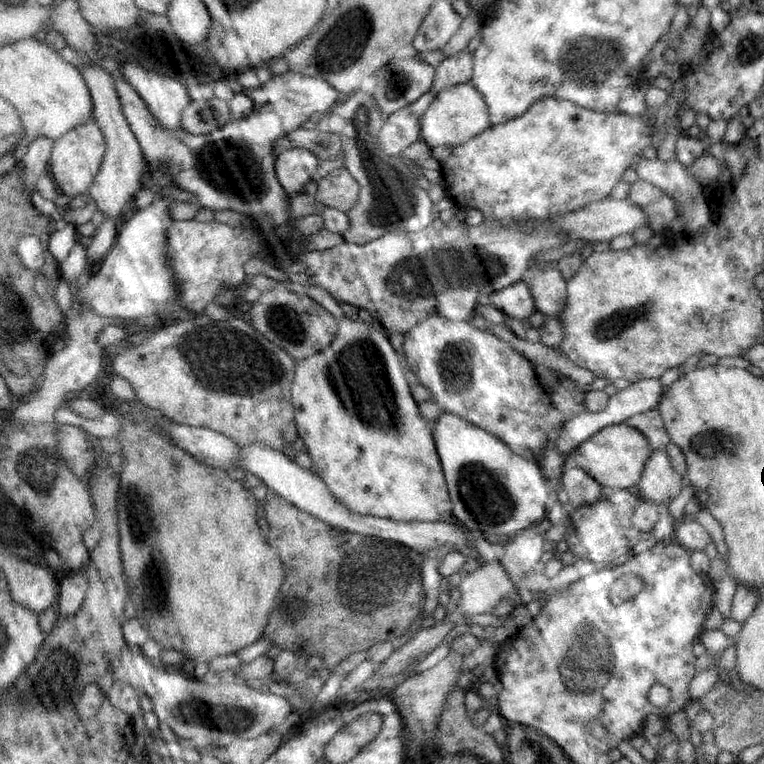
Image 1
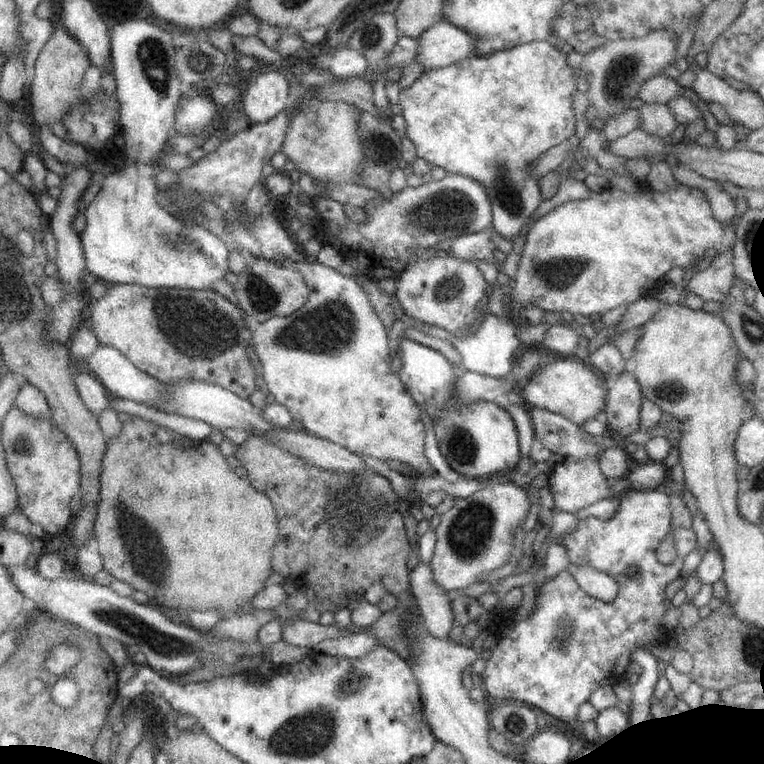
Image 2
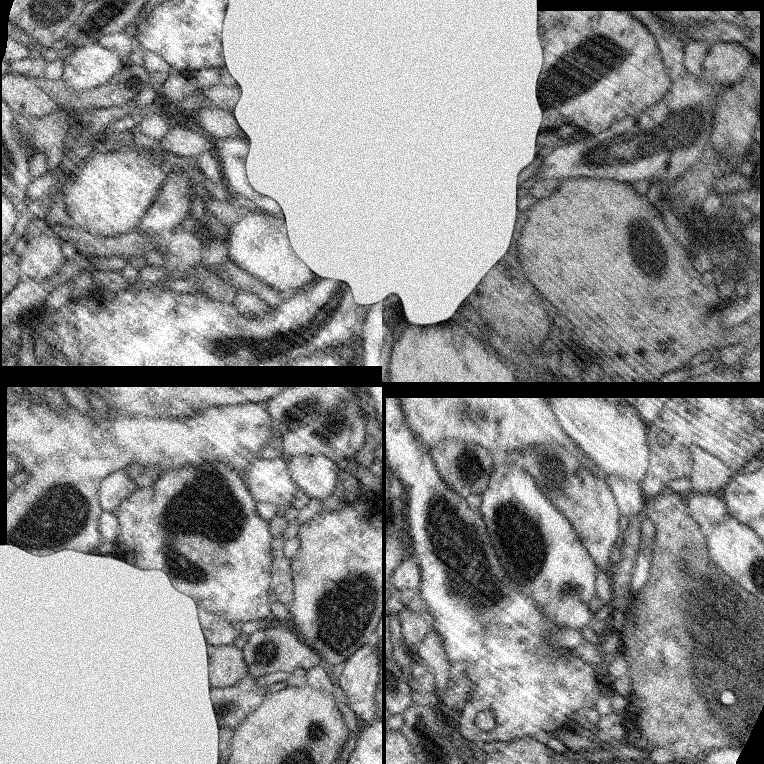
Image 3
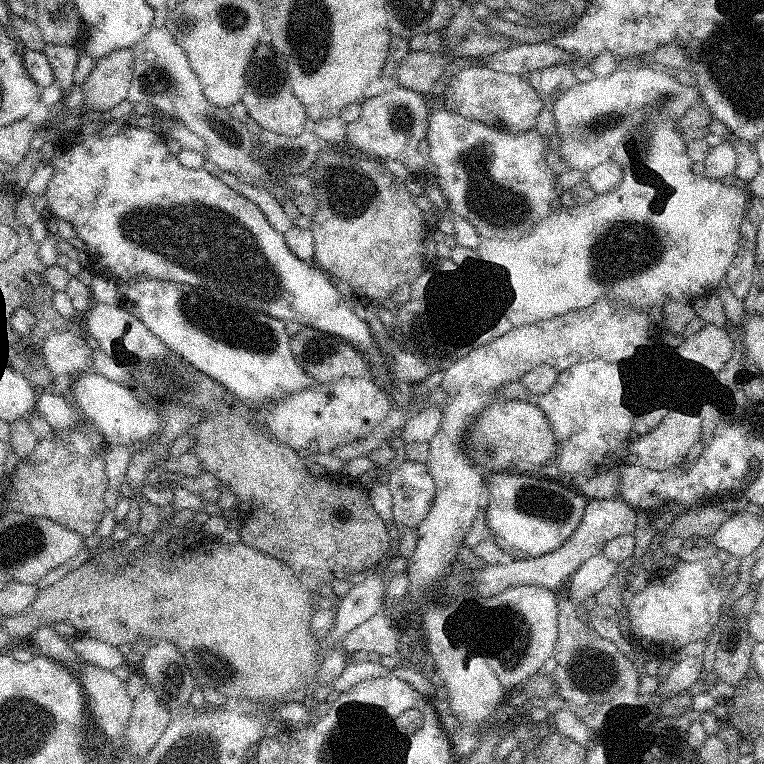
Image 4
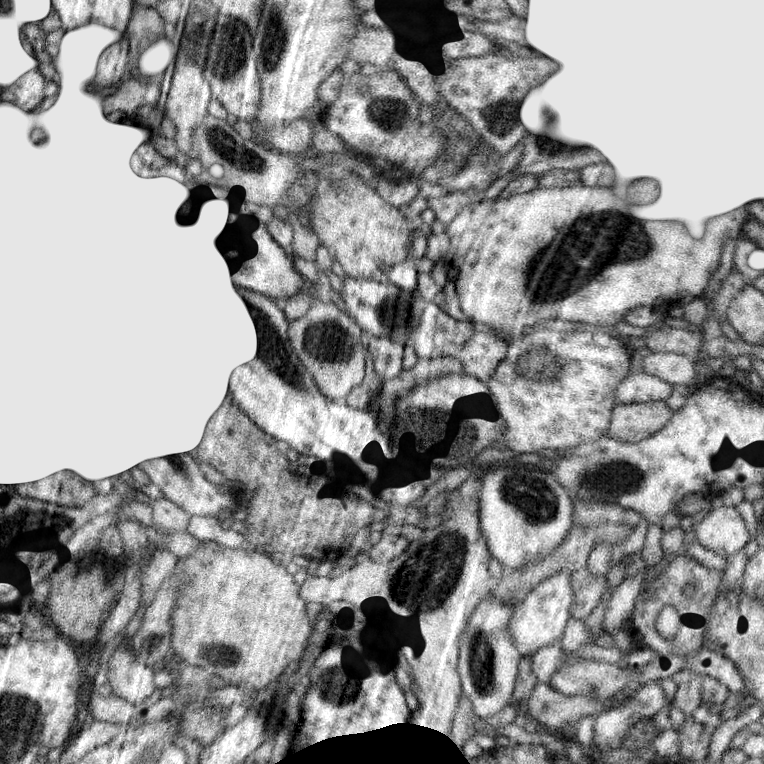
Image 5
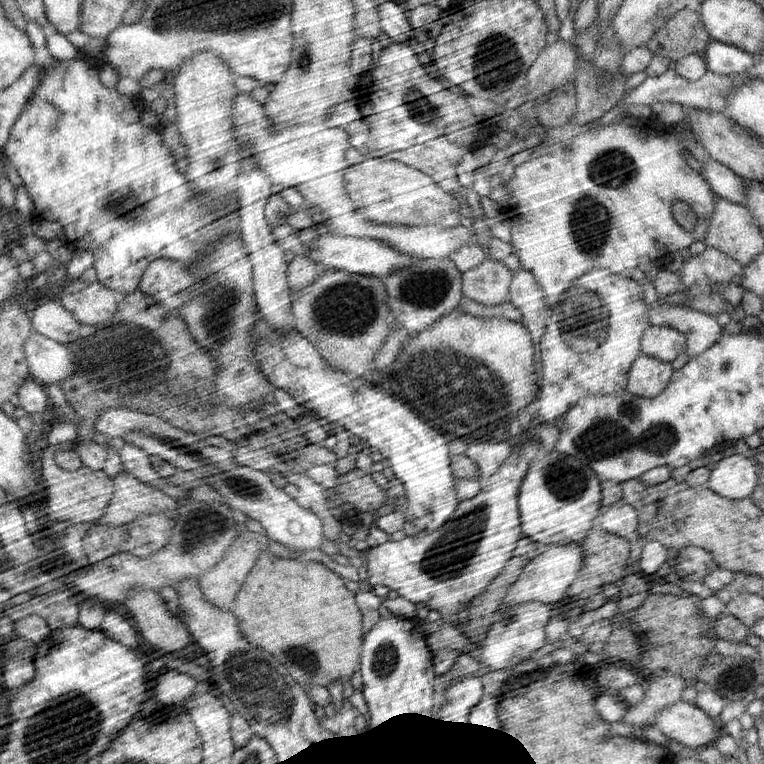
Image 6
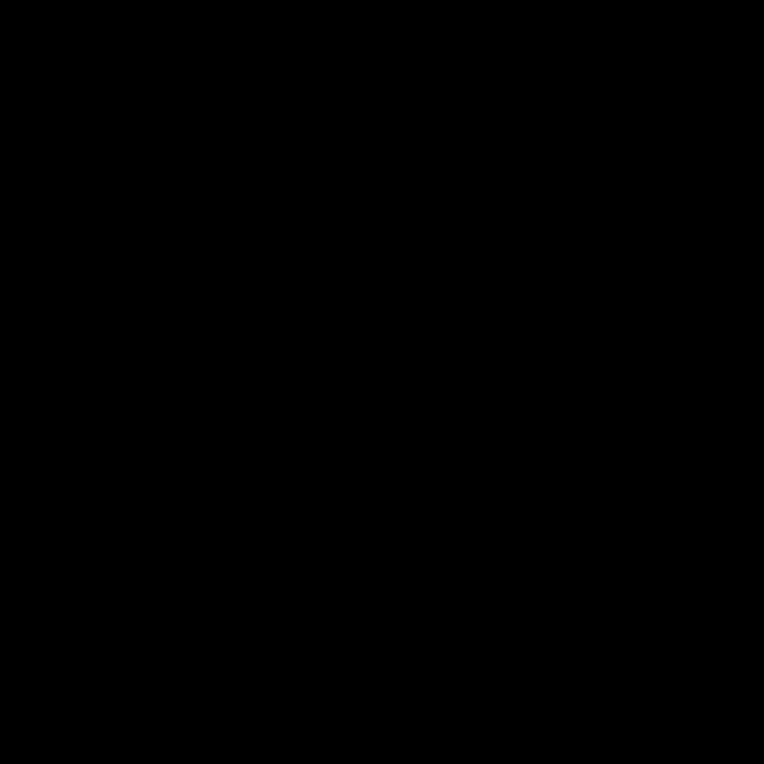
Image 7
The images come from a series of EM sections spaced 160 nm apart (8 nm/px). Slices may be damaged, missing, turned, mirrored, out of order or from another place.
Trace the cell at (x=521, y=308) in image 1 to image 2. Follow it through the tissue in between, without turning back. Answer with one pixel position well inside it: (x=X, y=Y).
(x=478, y=247)

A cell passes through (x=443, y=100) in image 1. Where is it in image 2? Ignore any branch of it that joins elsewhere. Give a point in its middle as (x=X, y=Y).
(x=444, y=44)

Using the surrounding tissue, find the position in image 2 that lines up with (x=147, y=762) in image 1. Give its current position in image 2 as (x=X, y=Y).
(x=136, y=700)

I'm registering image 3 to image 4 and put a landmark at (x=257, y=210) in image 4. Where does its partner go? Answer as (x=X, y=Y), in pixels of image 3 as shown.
(x=425, y=613)

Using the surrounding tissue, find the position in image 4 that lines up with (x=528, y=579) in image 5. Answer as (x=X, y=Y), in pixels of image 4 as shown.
(x=552, y=587)

